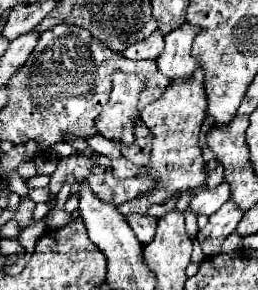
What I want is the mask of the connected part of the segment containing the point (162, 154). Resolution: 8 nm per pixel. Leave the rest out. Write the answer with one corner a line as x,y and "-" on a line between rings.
202,68
194,72
194,78
178,78
178,82
172,82
168,90
162,94
162,98
148,104
140,118
148,130
154,134
154,146
152,146
152,170
146,174
156,180
156,188
150,194
138,196
132,202
120,204
118,212
122,216
128,214
146,214
152,204
162,204
164,200
178,196
182,192
198,192
204,190
204,182
208,178
206,160
202,158
200,150
200,128
206,118
206,90
202,86

